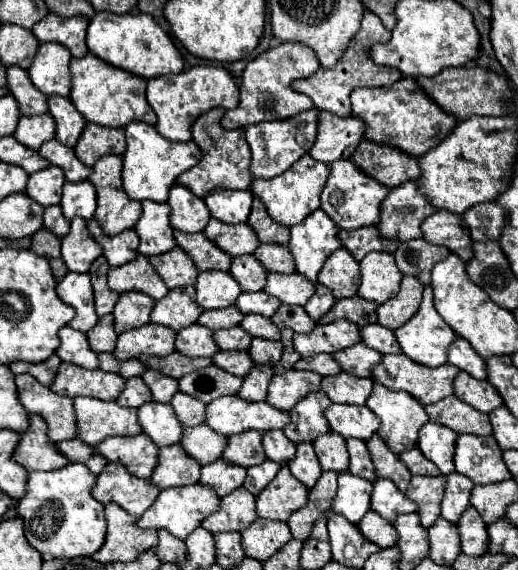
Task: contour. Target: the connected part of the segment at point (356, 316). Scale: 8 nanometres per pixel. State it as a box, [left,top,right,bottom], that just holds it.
[319,296,379,326]

